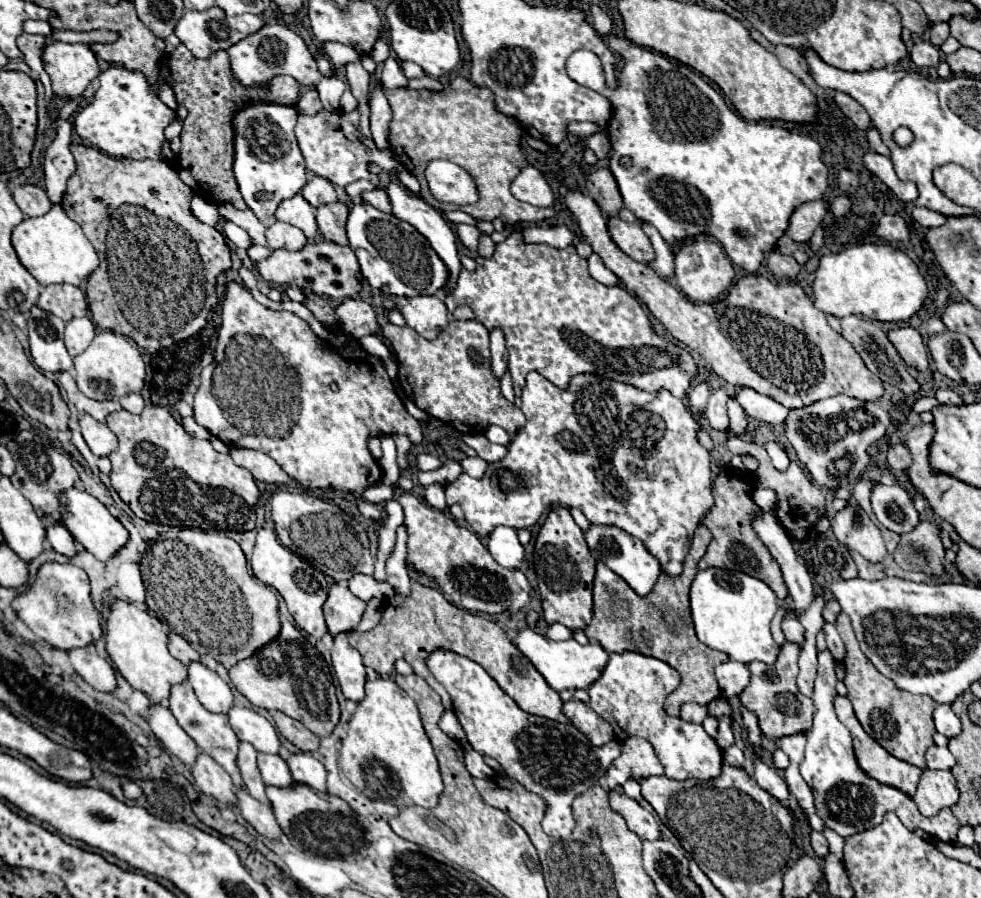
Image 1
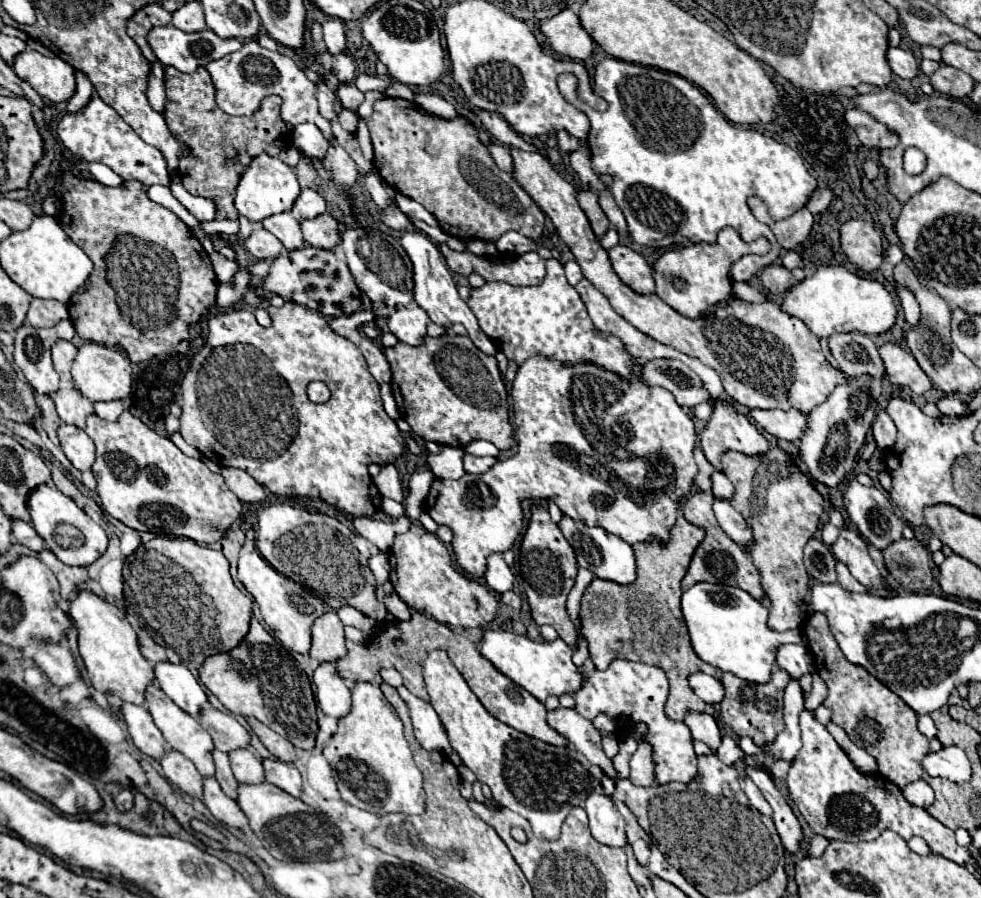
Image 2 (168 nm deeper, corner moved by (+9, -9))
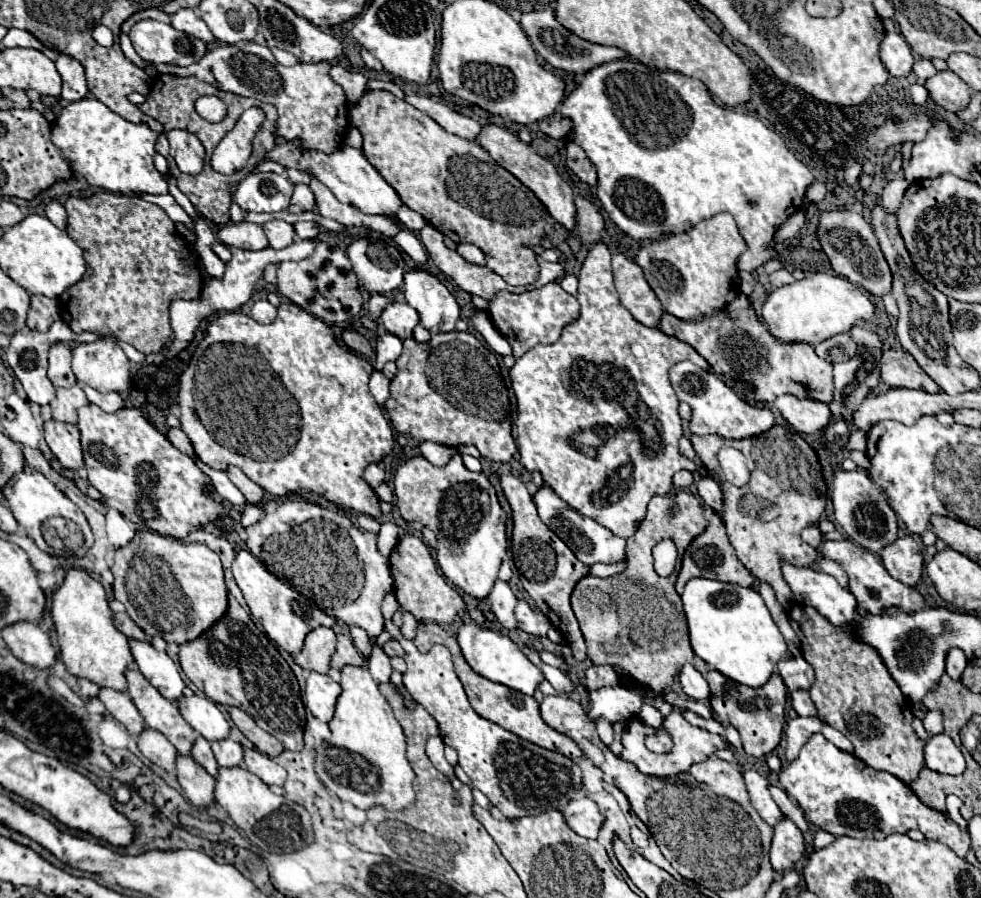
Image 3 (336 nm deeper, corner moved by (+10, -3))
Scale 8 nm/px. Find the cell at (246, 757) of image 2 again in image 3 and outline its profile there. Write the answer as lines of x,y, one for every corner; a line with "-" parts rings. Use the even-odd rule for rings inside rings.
221,739
217,743
211,743
211,751
221,767
243,765
243,749
233,739

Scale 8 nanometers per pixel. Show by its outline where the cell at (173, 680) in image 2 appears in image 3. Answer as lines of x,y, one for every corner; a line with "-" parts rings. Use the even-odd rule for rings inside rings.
129,639
129,649
139,671
165,699
177,701
185,695
187,685
181,677
179,665
173,663
165,651
157,651
149,641
137,639

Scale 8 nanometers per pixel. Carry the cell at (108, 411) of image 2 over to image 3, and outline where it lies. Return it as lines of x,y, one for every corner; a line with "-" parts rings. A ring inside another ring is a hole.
81,385
81,387
83,387
83,391
85,391
85,395
87,395
87,399
89,399
93,405
97,405
99,409
103,409
105,413
115,413
115,411
119,411
119,409
123,407
123,399
121,399
121,395
115,393
115,391
111,391
111,393
99,393
99,391
91,389
89,385

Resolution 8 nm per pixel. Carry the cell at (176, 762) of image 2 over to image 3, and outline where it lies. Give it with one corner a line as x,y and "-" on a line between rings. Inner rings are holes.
143,729
141,735
137,735
137,749
151,763
159,765
167,773
175,773
175,755
177,755
177,749
159,731
155,731
155,729

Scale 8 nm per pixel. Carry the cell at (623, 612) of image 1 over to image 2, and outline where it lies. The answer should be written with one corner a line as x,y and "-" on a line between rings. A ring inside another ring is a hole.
682,507
678,511
676,525
672,527
672,537
668,545
640,543
632,549
638,553
638,579
632,585
618,585
612,581
592,579
582,595
580,621
582,635
588,641
590,659
596,669
604,671
616,657
628,661
640,661
646,665
660,667
670,681
670,693
666,701
666,717
672,721
682,721
684,715
692,709
704,711
706,703
690,689
688,677
690,673
702,671
714,677
722,677
722,671
702,661
688,637
688,629
680,611
680,581
684,579
688,565
696,547
702,543
704,531
692,523
688,523
682,515

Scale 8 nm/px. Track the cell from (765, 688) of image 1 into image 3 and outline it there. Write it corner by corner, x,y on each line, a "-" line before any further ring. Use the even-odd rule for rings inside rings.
709,669
705,673
705,679
711,689
709,701
711,701
713,713
717,715
717,719
721,723
725,723
725,725
729,723
739,731
745,753
751,757
763,757
763,755
771,753
781,741
783,723
785,723
787,689
785,689
783,679
779,675
773,675
763,687
757,687
757,689
733,683
731,679
725,679
725,675
721,675
715,669

